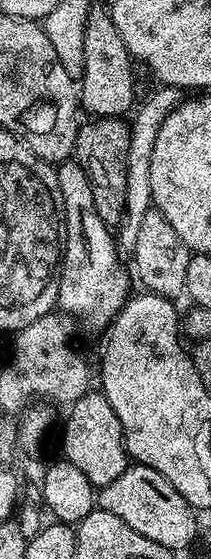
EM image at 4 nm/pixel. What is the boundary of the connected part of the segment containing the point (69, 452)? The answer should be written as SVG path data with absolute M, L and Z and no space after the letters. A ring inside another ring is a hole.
M89 391L71 402L69 409L72 410L64 421L63 460L74 463L74 467L78 467L78 471L82 471L94 486L114 483L114 479L118 479L130 464L122 423L118 415L114 415L114 407L110 407L103 392Z

